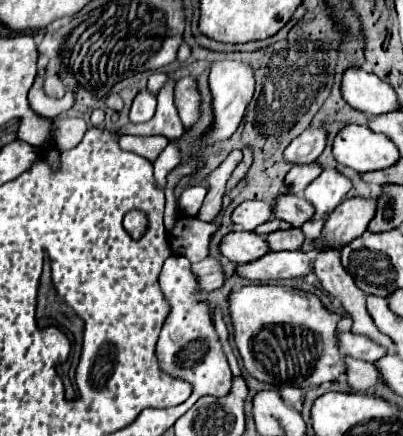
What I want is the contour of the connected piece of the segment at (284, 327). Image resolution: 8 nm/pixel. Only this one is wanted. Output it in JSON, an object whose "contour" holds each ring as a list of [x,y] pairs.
{"contour":[[[250,284],[228,296],[234,342],[244,368],[258,380],[280,386],[320,386],[336,380],[346,368],[336,346],[338,314],[328,312],[318,296],[276,284]]]}

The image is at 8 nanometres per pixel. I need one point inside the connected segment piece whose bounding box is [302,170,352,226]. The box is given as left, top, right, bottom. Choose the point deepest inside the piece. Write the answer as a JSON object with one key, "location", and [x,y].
{"location":[330,188]}

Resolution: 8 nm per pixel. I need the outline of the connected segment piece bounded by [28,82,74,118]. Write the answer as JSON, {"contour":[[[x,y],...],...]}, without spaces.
{"contour":[[[34,82],[30,94],[28,94],[28,102],[30,102],[30,108],[42,116],[42,118],[54,118],[62,112],[66,112],[68,108],[72,108],[74,104],[74,94],[68,92],[62,100],[56,100],[56,98],[48,98],[44,92],[42,92],[42,82]]]}

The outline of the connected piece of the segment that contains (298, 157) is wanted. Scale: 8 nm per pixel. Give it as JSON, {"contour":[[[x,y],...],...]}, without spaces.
{"contour":[[[308,128],[284,150],[284,160],[292,164],[312,164],[326,146],[326,130]]]}

